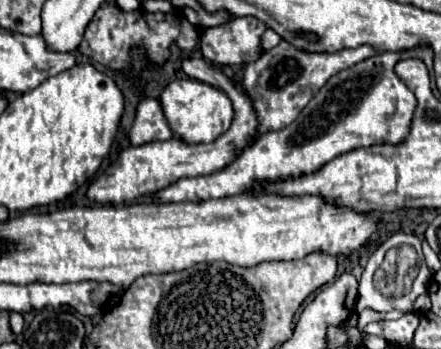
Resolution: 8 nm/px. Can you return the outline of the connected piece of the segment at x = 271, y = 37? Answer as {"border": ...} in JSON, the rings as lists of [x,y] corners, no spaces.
{"border":[[[265,30],[263,32],[263,40],[261,40],[261,50],[263,52],[267,52],[267,50],[271,50],[271,48],[275,48],[277,44],[281,42],[281,38],[279,38],[279,34],[277,32],[271,32],[271,30]]]}

